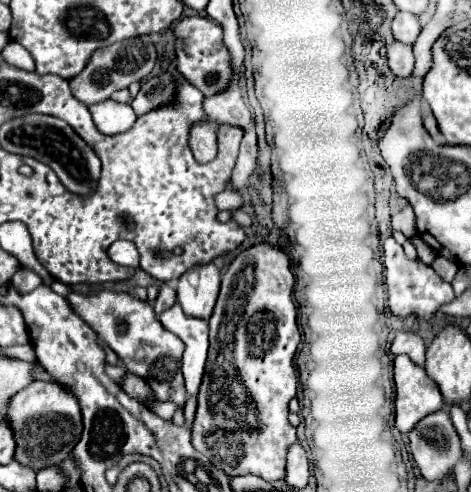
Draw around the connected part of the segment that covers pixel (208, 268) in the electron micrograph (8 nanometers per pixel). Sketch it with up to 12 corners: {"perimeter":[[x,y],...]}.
{"perimeter":[[216,264],[178,280],[186,316],[208,320],[220,290]]}

